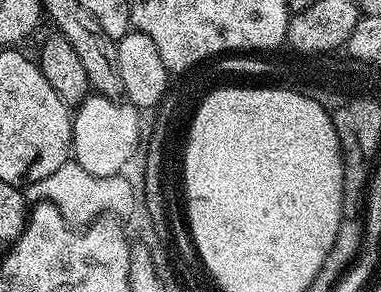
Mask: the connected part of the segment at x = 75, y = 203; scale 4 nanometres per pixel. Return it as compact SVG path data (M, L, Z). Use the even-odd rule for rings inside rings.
M68 161L56 169L56 173L44 177L44 181L36 181L32 185L24 188L27 200L41 201L56 205L60 213L65 217L66 222L75 228L82 228L100 217L107 210L117 210L123 215L123 208L127 208L130 199L136 191L129 187L129 183L122 182L120 179L102 179L88 169L84 169L80 164Z

